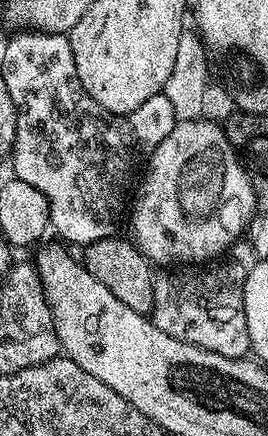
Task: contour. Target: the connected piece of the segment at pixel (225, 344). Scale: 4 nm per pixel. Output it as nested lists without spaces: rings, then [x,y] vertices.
[[[235,259],[220,264],[192,267],[187,271],[157,272],[152,279],[154,299],[150,319],[158,331],[166,331],[166,335],[182,343],[190,343],[223,357],[244,359],[252,348],[244,310],[244,288],[250,273]]]

